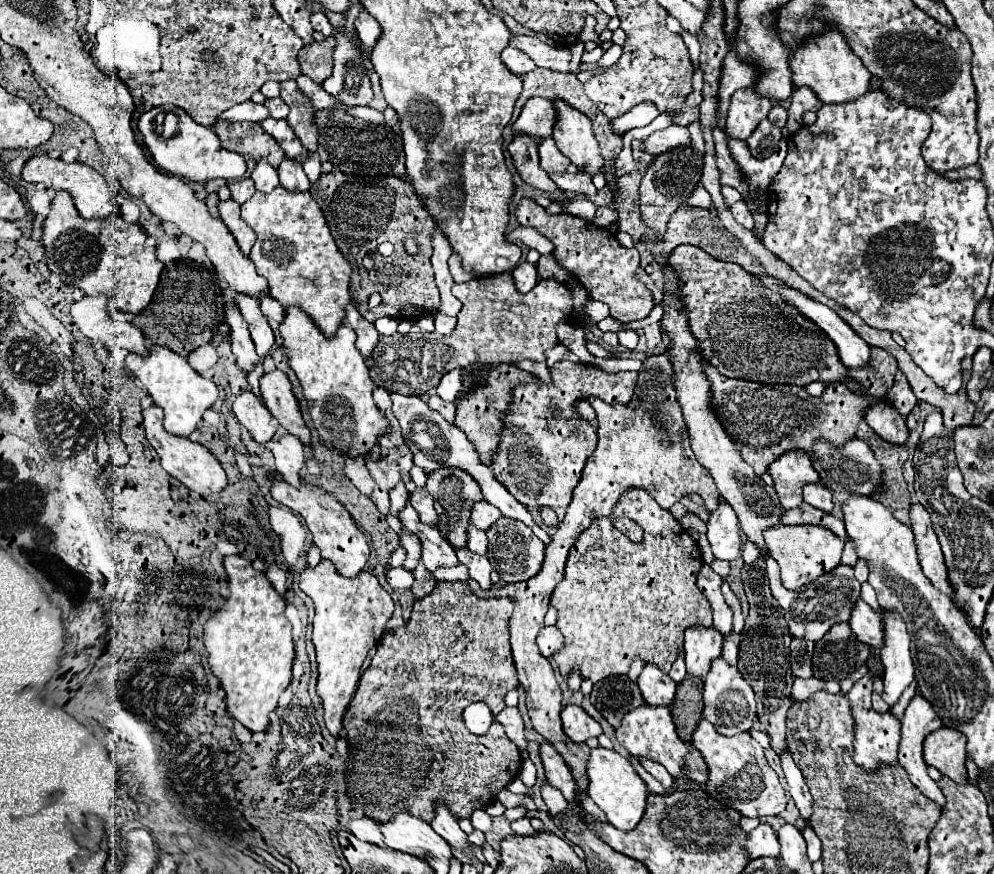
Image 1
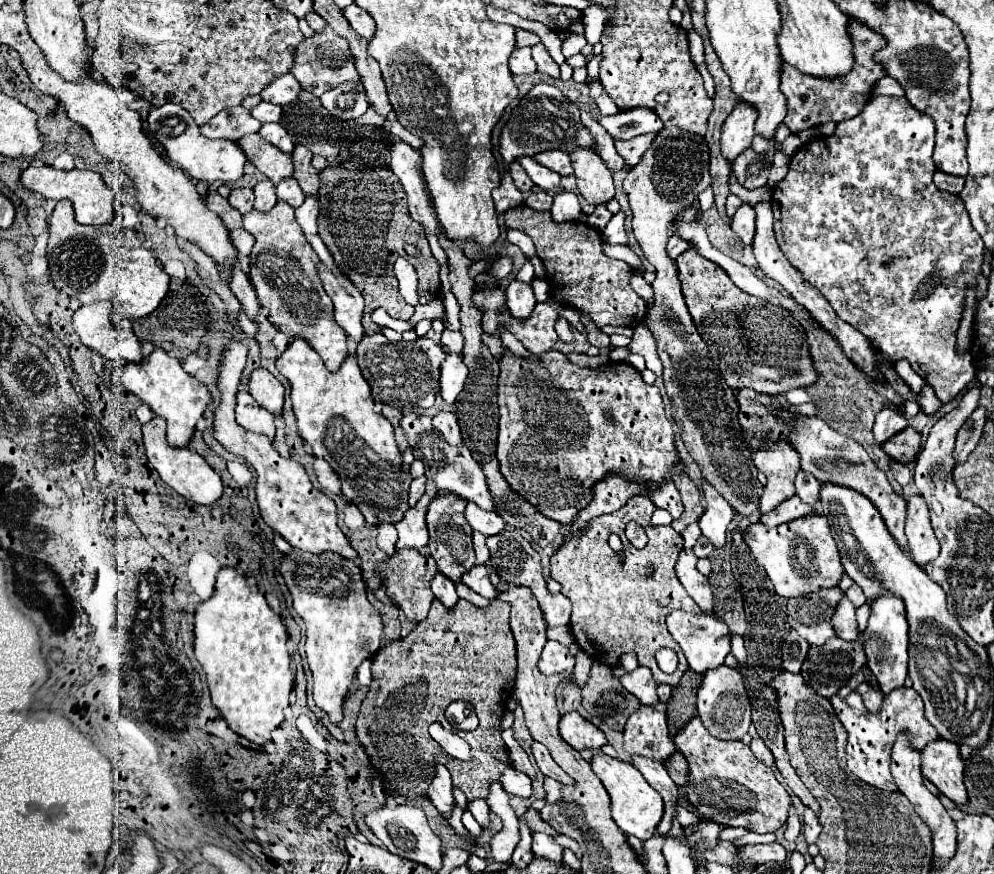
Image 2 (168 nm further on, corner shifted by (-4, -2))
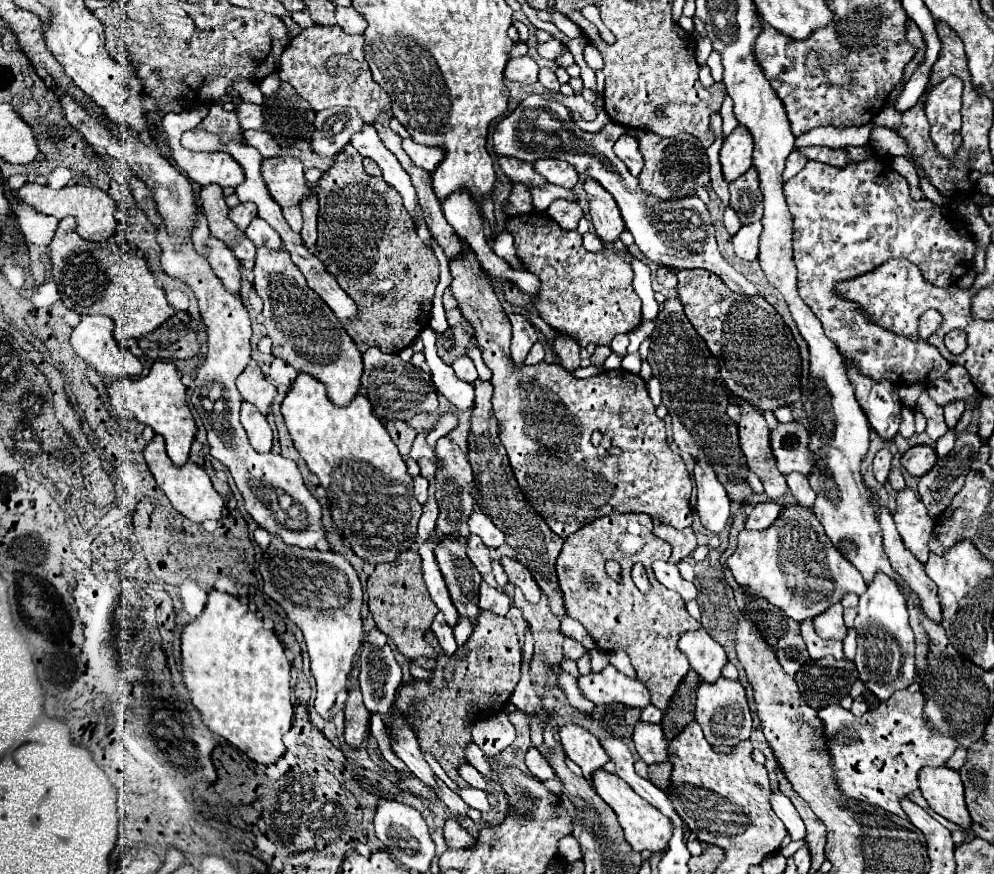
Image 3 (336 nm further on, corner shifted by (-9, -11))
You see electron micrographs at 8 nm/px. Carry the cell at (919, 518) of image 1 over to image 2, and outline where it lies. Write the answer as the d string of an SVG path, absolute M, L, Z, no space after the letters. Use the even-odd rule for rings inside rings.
M911 495L907 499L907 519L905 519L905 535L909 539L909 549L913 561L923 567L927 561L939 555L939 543L929 523L929 509L921 495Z

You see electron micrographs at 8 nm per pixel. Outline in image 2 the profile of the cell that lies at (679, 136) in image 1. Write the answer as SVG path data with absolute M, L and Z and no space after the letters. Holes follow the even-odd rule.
M645 133L645 135L637 135L633 139L615 139L615 149L617 153L625 159L627 167L635 167L639 163L639 159L643 157L643 153L649 149L651 141L655 139L653 133Z

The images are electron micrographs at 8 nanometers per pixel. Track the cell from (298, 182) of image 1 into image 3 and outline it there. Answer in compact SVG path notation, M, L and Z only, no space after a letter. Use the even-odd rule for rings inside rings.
M288 206L288 210L284 210L284 218L288 220L288 224L294 232L302 230L302 210L300 210L300 206Z

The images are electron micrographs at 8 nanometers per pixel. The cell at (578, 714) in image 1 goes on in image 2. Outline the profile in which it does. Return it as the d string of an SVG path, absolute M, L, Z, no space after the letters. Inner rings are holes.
M569 711L561 715L559 721L559 735L563 741L567 741L573 749L599 749L607 745L607 737L601 729L597 729L593 723L583 719L577 711Z

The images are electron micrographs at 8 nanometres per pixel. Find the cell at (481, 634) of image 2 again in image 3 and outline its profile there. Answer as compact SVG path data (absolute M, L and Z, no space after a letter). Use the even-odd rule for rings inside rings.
M480 612L472 636L452 656L444 656L432 630L426 634L426 642L438 652L436 666L430 680L412 678L410 684L402 684L396 692L396 712L408 720L422 750L432 752L448 776L460 786L470 784L460 776L458 768L466 762L466 746L472 742L472 728L478 716L492 716L502 712L521 678L522 648L514 632L514 624L492 612ZM440 732L454 732L452 738L440 740Z

